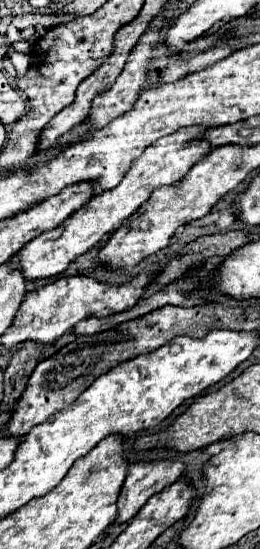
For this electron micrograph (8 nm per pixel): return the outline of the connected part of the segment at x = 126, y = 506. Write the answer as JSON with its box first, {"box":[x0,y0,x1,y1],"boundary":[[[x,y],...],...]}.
{"box":[113,460,183,524],"boundary":[[[157,460],[157,462],[137,462],[129,466],[125,484],[119,494],[119,516],[113,522],[123,524],[129,522],[151,496],[159,494],[165,486],[171,486],[181,474],[183,474],[181,462],[169,462],[169,460]]]}

